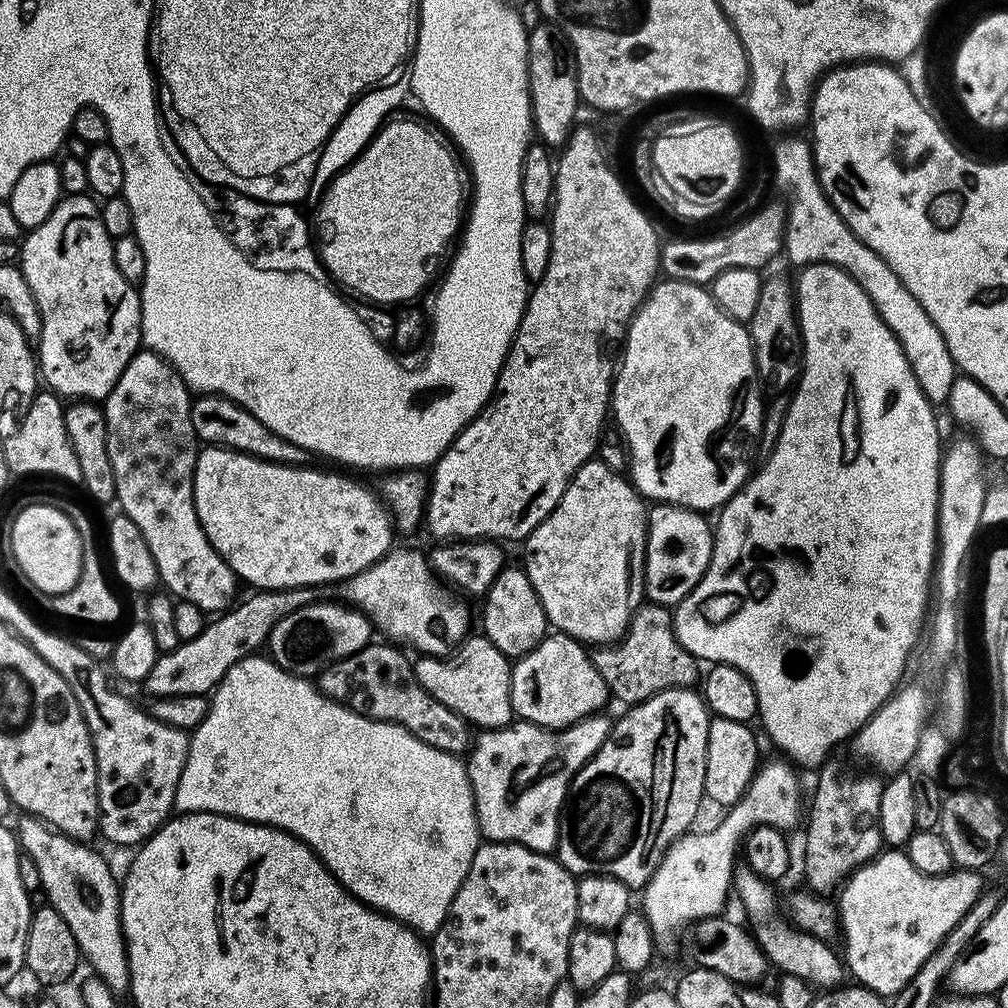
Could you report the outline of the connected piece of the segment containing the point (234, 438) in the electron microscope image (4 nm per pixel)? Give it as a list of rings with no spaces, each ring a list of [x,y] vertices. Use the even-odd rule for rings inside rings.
[[[197,395],[192,402],[190,422],[194,422],[194,434],[204,446],[234,449],[236,452],[244,452],[247,456],[275,464],[304,466],[310,460],[310,454],[305,448],[294,446],[294,442],[286,442],[286,438],[274,434],[270,426],[262,426],[262,422],[258,422],[258,418],[250,414],[250,410],[246,410],[238,402],[225,396]]]

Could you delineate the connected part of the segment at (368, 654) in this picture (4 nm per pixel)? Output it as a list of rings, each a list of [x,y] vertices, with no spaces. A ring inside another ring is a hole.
[[[392,642],[383,643],[367,644],[362,650],[350,654],[350,658],[328,665],[318,677],[322,695],[344,704],[360,716],[402,726],[414,734],[414,738],[426,742],[426,746],[453,754],[467,753],[474,739],[468,721],[450,710],[450,706],[442,706],[434,694],[420,685],[413,661],[408,661],[409,653],[403,647]]]

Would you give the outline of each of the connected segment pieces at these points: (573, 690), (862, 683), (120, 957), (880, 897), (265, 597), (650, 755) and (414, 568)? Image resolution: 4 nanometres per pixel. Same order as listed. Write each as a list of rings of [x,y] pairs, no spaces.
[[[553,631],[545,636],[538,646],[534,646],[534,650],[530,650],[512,664],[510,698],[513,713],[521,721],[559,730],[569,728],[570,725],[578,723],[587,716],[597,715],[603,709],[600,707],[610,700],[610,693],[606,682],[602,682],[602,674],[598,674],[598,670],[592,665],[591,655],[586,651],[585,645],[572,636]]]
[[[811,263],[801,272],[804,273],[802,273],[797,280],[794,280],[794,291],[796,293],[796,315],[800,321],[802,371],[794,391],[791,393],[789,410],[785,415],[785,421],[782,422],[781,434],[779,434],[777,444],[774,446],[773,452],[770,454],[768,460],[763,461],[763,463],[753,471],[752,475],[749,476],[747,484],[739,488],[734,495],[724,503],[723,508],[719,509],[718,516],[720,516],[720,521],[715,521],[714,524],[714,543],[708,569],[704,577],[698,582],[698,586],[694,586],[694,590],[691,594],[689,594],[681,604],[675,605],[674,611],[672,612],[672,629],[678,638],[678,642],[690,655],[707,662],[709,665],[729,664],[738,670],[742,670],[742,674],[746,674],[746,678],[750,678],[750,682],[758,694],[758,720],[759,723],[764,723],[764,728],[768,731],[769,738],[785,752],[781,753],[783,753],[789,761],[795,762],[797,765],[805,764],[806,767],[814,767],[813,769],[815,769],[817,766],[823,765],[825,760],[829,759],[831,752],[828,751],[830,751],[835,744],[840,744],[843,740],[846,740],[846,742],[851,741],[863,725],[871,719],[875,712],[893,696],[894,691],[901,686],[902,681],[905,679],[904,667],[907,666],[908,659],[911,658],[912,651],[916,648],[916,643],[921,643],[922,633],[926,628],[926,617],[929,615],[930,593],[933,591],[933,575],[937,558],[936,512],[939,510],[939,476],[942,443],[940,444],[940,428],[936,425],[935,414],[932,413],[935,412],[934,406],[926,398],[926,394],[922,394],[922,390],[918,386],[918,378],[914,378],[914,374],[910,368],[910,362],[906,358],[906,354],[902,350],[898,338],[894,338],[890,326],[886,326],[886,322],[882,322],[882,318],[878,314],[876,307],[870,302],[866,290],[862,290],[862,286],[858,286],[858,282],[854,282],[854,278],[851,274],[835,264]]]
[[[24,818],[18,827],[18,844],[29,856],[34,858],[34,863],[38,865],[40,875],[40,887],[43,895],[48,895],[47,903],[66,918],[66,926],[70,926],[70,931],[74,934],[74,942],[78,942],[80,955],[89,964],[91,971],[104,980],[106,986],[112,988],[116,994],[122,993],[124,988],[129,987],[128,979],[130,970],[128,969],[128,946],[124,943],[124,931],[120,921],[120,889],[118,880],[112,877],[112,868],[95,852],[88,848],[87,843],[71,840],[54,828],[49,828],[42,820],[35,818]]]
[[[884,850],[880,855],[875,856],[868,864],[863,864],[861,868],[856,869],[847,880],[844,881],[842,887],[839,889],[838,897],[838,911],[840,914],[840,932],[842,933],[842,940],[844,936],[844,950],[842,949],[843,963],[846,965],[847,971],[856,975],[855,983],[857,985],[869,988],[872,992],[876,992],[882,998],[893,998],[898,995],[904,986],[910,982],[918,973],[919,968],[932,954],[939,945],[943,942],[948,934],[959,922],[963,916],[967,914],[976,902],[977,893],[975,891],[968,892],[968,876],[969,873],[964,870],[953,870],[946,876],[927,876],[922,874],[922,870],[918,870],[910,862],[907,851],[904,850]]]
[[[315,587],[253,591],[249,600],[241,599],[231,610],[217,615],[213,624],[212,621],[205,623],[198,638],[181,642],[173,652],[157,655],[150,674],[142,681],[142,688],[152,698],[211,693],[236,662],[249,654],[259,653],[267,645],[268,635],[286,614],[294,614],[294,610],[317,603],[316,592]]]
[[[668,688],[664,692],[654,694],[641,704],[631,705],[625,712],[628,713],[621,720],[617,719],[613,723],[608,740],[602,742],[602,746],[586,762],[586,766],[582,766],[582,770],[578,770],[578,774],[572,779],[572,784],[568,787],[568,799],[560,818],[560,833],[558,834],[554,855],[560,861],[560,865],[577,878],[612,876],[614,879],[623,882],[630,890],[642,890],[658,870],[666,850],[695,825],[692,823],[695,822],[696,815],[700,812],[700,800],[705,799],[706,738],[708,737],[710,713],[707,704],[704,703],[703,695],[692,688]]]
[[[398,548],[389,550],[374,566],[339,581],[339,599],[367,614],[375,631],[385,632],[389,641],[417,648],[420,654],[447,656],[464,643],[472,616],[467,606],[460,604],[461,597],[432,571],[423,551]]]

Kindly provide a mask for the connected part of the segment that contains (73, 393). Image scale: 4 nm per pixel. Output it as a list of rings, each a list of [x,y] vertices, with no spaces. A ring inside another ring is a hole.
[[[65,195],[61,199],[59,206],[50,214],[50,218],[46,218],[46,222],[42,222],[42,226],[31,229],[23,237],[22,243],[18,248],[18,267],[20,273],[26,278],[26,282],[30,286],[30,290],[34,294],[34,302],[40,311],[40,335],[38,337],[38,372],[49,389],[55,392],[61,398],[67,398],[72,402],[102,402],[110,394],[110,390],[114,390],[114,382],[118,382],[118,378],[122,378],[122,370],[126,370],[126,366],[130,362],[130,358],[134,358],[134,354],[141,351],[142,337],[140,335],[140,323],[142,322],[142,310],[140,309],[140,294],[133,285],[126,282],[126,278],[122,278],[122,274],[118,274],[118,266],[114,266],[114,250],[112,249],[113,238],[110,234],[106,234],[106,226],[102,226],[102,218],[100,217],[100,204],[97,203],[91,195]]]

